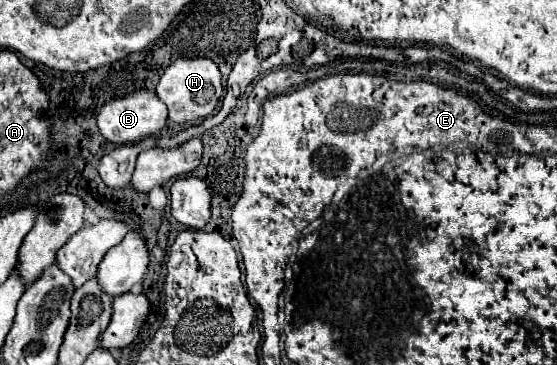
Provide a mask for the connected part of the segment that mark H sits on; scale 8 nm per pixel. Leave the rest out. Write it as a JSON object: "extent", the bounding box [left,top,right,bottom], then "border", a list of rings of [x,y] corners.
{"extent":[157,57,223,123],"border":[[[205,57],[197,59],[177,59],[173,65],[169,65],[157,83],[157,97],[167,105],[169,109],[169,121],[173,123],[189,123],[195,119],[209,117],[219,99],[223,95],[221,85],[221,71],[219,67]]]}

